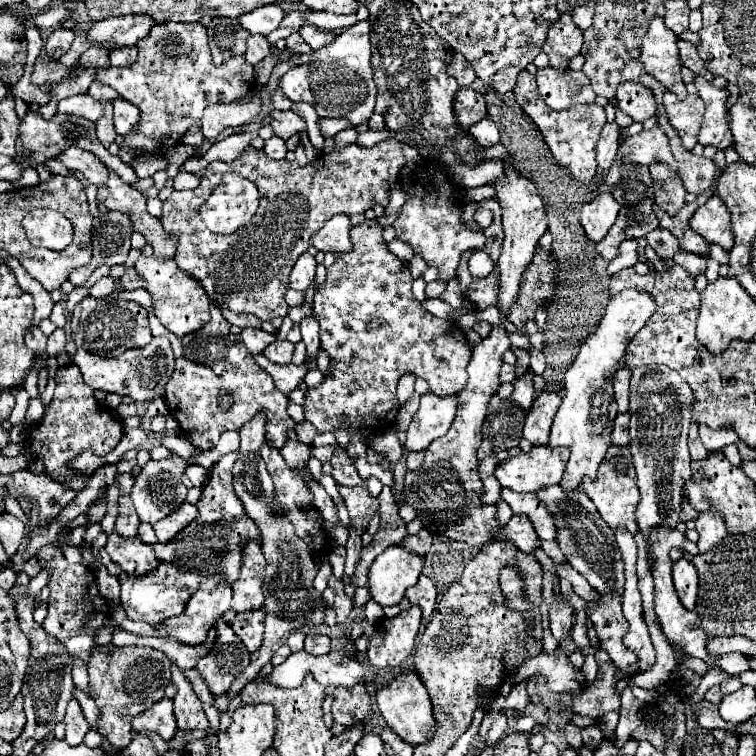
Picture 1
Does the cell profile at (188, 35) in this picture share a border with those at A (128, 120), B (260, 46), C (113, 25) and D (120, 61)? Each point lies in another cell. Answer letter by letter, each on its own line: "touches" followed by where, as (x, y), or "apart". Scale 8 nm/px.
A: touches (139, 112)
B: touches (247, 61)
C: touches (146, 35)
D: touches (131, 63)

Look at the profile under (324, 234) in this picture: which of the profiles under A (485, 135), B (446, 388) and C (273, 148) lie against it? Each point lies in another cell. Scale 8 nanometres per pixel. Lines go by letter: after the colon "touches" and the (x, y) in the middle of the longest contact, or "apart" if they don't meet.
A: apart
B: touches (350, 241)
C: apart

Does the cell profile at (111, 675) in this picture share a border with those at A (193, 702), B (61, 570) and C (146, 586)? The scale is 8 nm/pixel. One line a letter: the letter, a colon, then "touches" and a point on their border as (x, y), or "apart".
A: touches (171, 673)
B: touches (91, 653)
C: apart

